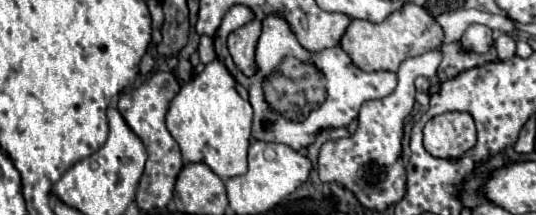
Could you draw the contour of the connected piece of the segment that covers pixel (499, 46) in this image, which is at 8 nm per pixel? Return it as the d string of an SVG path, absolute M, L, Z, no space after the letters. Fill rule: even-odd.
M501 35L501 37L495 41L495 49L497 49L499 61L509 61L509 59L515 55L515 41L513 41L513 37Z

